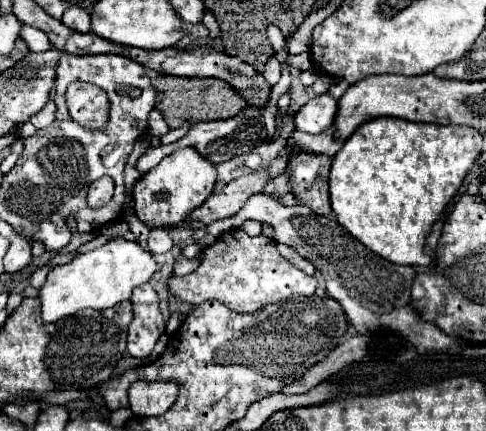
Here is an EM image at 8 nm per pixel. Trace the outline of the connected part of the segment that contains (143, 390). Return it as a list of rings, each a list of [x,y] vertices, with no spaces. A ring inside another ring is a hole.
[[[176,381],[132,383],[128,389],[130,409],[134,415],[164,415],[176,401]]]

